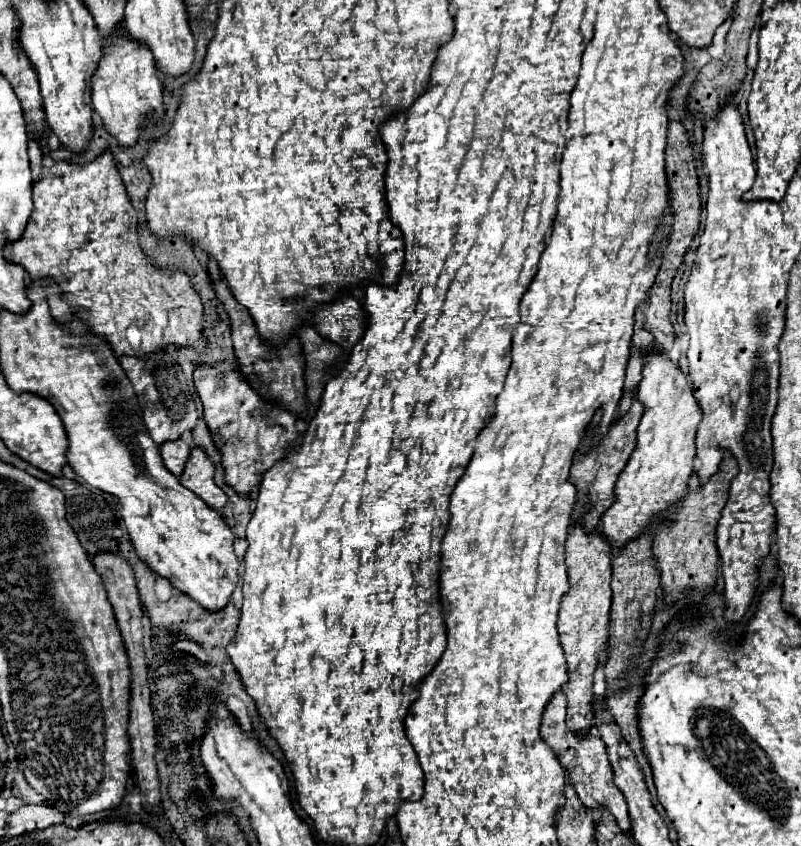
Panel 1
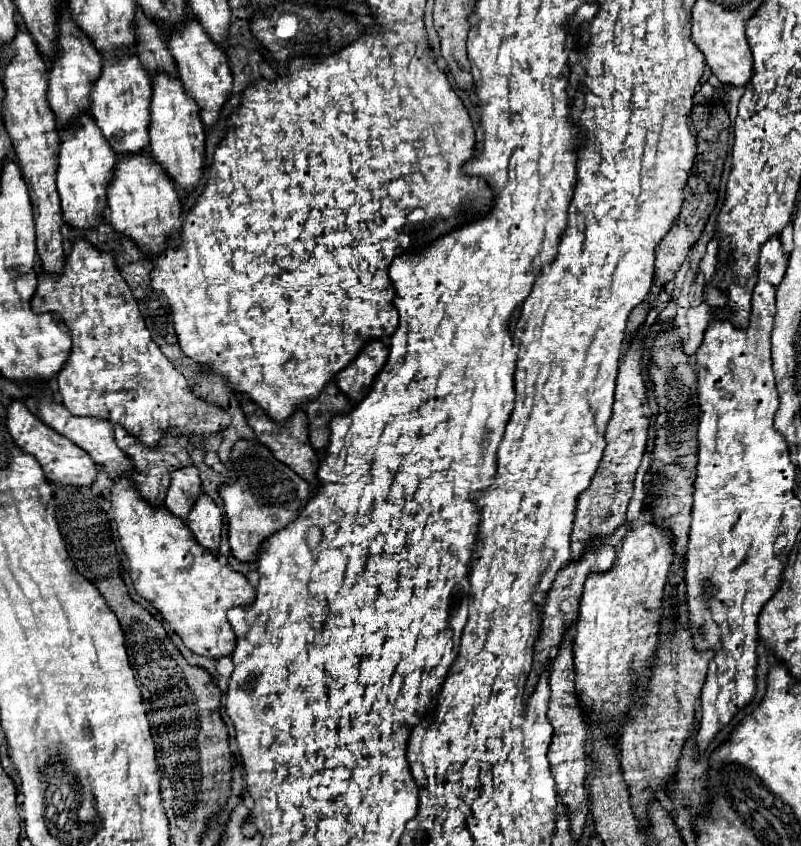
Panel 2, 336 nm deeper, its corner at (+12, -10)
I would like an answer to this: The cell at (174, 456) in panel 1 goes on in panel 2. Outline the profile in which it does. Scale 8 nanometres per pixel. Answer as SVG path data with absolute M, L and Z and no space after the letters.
M186 466L186 468L174 472L170 492L166 496L164 506L176 518L186 520L188 512L192 510L192 506L194 506L194 502L198 500L200 494L202 494L202 482L200 482L198 468L196 466Z

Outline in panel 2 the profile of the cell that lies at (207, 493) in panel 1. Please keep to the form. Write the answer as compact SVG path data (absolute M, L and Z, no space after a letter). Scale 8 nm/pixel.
M202 494L196 500L186 524L200 546L210 550L212 554L218 552L220 536L222 536L222 512L210 496Z

